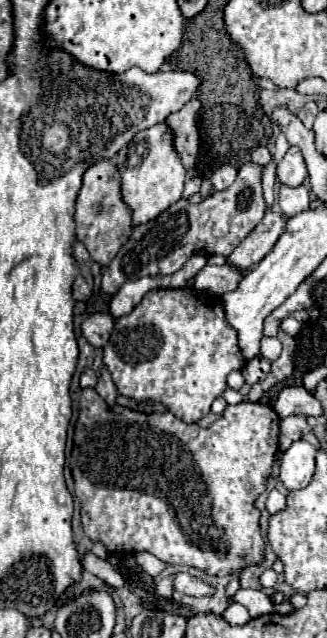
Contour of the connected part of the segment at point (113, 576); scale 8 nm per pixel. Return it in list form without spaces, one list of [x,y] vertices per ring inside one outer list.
[[[92,551],[80,553],[80,561],[82,561],[84,571],[90,571],[92,575],[96,575],[96,577],[104,579],[108,585],[122,589],[124,579],[122,579],[122,575],[120,575],[120,573],[116,573],[116,569],[114,569],[108,561],[104,561],[104,559],[96,557]]]

